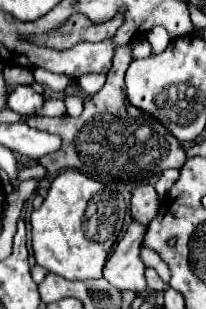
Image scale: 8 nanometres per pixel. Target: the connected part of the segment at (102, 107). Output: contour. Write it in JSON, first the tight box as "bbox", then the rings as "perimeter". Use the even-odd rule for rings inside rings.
{"bbox":[26,42,188,184],"perimeter":[[[132,42],[116,46],[114,64],[106,76],[104,88],[94,96],[86,96],[84,112],[78,118],[60,116],[60,118],[26,120],[28,126],[62,138],[60,150],[38,158],[38,164],[46,168],[46,176],[54,176],[62,168],[76,168],[98,182],[138,184],[148,180],[150,176],[162,174],[162,170],[166,168],[182,168],[182,164],[188,160],[182,144],[156,118],[138,108],[136,114],[132,114],[134,106],[128,104],[128,98],[124,94],[124,74],[130,62],[132,62]]]}

